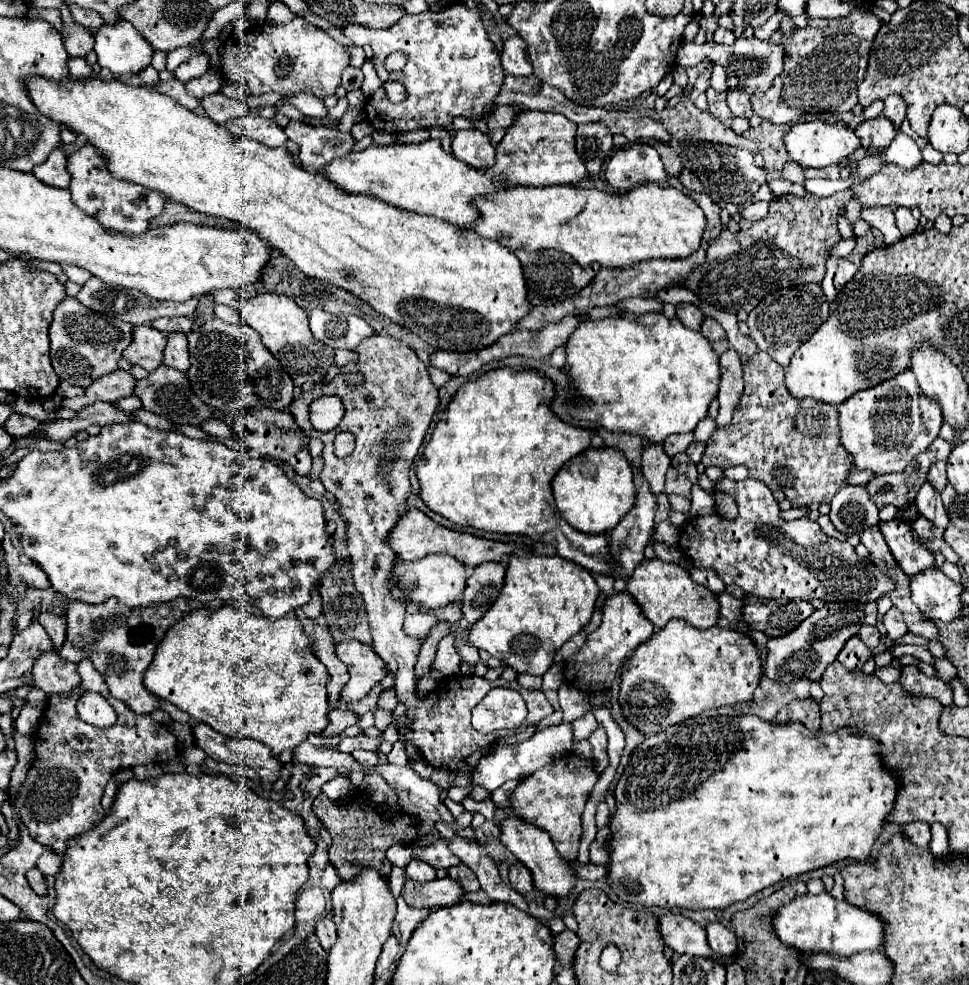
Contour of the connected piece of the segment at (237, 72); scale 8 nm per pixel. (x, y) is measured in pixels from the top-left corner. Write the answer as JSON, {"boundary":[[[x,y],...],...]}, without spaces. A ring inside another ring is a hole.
{"boundary":[[[292,18],[292,22],[278,26],[274,22],[264,22],[245,32],[236,46],[224,44],[222,52],[224,76],[248,84],[252,94],[276,92],[280,96],[290,96],[296,92],[312,92],[316,98],[324,98],[334,94],[340,86],[342,70],[350,64],[346,46],[338,44],[322,28],[308,22],[304,24],[304,18]]]}

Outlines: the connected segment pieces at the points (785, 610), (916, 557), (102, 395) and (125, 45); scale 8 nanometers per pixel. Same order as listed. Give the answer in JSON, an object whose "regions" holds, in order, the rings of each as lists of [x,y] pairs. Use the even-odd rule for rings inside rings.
{"regions":[[[[768,600],[750,602],[742,610],[742,620],[752,628],[760,630],[770,638],[792,632],[804,618],[814,612],[808,600]]],[[[896,518],[886,524],[880,524],[880,530],[884,532],[884,538],[892,550],[892,556],[908,576],[916,576],[924,570],[936,568],[934,554],[914,540],[904,520]]],[[[116,370],[114,374],[108,374],[108,376],[102,376],[100,380],[92,382],[86,392],[78,398],[64,398],[64,408],[72,408],[72,410],[82,410],[84,406],[90,406],[94,404],[96,400],[102,400],[102,402],[116,402],[124,396],[132,396],[134,394],[134,386],[136,386],[136,380],[130,372],[124,372],[124,370]]],[[[120,20],[120,24],[112,28],[106,24],[100,26],[94,50],[98,54],[98,64],[116,78],[122,74],[140,74],[150,66],[154,54],[154,48],[126,20]]]]}

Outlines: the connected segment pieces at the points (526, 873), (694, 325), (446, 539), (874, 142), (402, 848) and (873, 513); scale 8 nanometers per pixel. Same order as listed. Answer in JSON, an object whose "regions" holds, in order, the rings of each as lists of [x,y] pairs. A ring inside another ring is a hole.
{"regions":[[[[516,862],[516,864],[510,866],[510,884],[520,894],[526,894],[526,892],[530,892],[534,888],[532,886],[532,874],[522,862]]],[[[678,304],[676,306],[676,318],[680,322],[684,322],[684,326],[688,326],[690,330],[696,330],[696,332],[700,330],[700,326],[704,322],[704,314],[694,304]]],[[[410,508],[400,516],[396,526],[388,534],[388,546],[394,550],[398,560],[410,562],[410,560],[424,558],[428,554],[450,554],[456,560],[460,560],[464,566],[470,566],[470,568],[474,568],[482,562],[490,562],[490,560],[498,562],[498,560],[502,560],[502,556],[514,552],[514,544],[492,542],[492,540],[476,538],[476,536],[466,534],[466,532],[454,532],[454,530],[444,528],[444,526],[438,526],[436,522],[432,522],[426,514],[422,514],[416,508]]],[[[880,116],[876,120],[866,120],[856,128],[856,136],[860,138],[862,146],[870,152],[886,150],[896,136],[896,128],[892,128],[892,122],[886,116]]],[[[394,844],[386,850],[386,858],[390,860],[390,864],[404,868],[412,860],[412,848],[406,844]]],[[[844,486],[830,502],[830,522],[844,534],[860,534],[864,528],[878,524],[878,508],[864,486]]]]}

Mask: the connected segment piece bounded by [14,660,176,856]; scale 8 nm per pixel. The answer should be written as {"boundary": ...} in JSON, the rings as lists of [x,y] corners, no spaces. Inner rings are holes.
{"boundary":[[[82,660],[78,664],[78,672],[82,676],[82,686],[76,692],[68,696],[50,696],[44,718],[34,734],[36,758],[14,798],[14,806],[30,836],[60,856],[66,852],[66,842],[70,838],[88,832],[106,816],[100,800],[106,782],[118,768],[148,764],[158,756],[160,750],[162,760],[176,756],[176,738],[166,726],[154,722],[150,714],[134,714],[124,702],[116,698],[110,700],[118,714],[116,728],[100,732],[100,728],[84,724],[76,716],[76,702],[80,694],[88,690],[108,692],[108,688],[104,676],[94,668],[90,660]]]}

